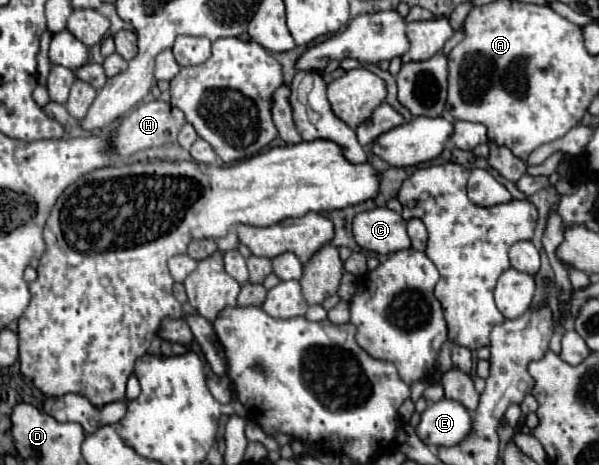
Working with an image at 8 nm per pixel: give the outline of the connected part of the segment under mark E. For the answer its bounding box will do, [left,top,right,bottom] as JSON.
[416,398,472,446]

